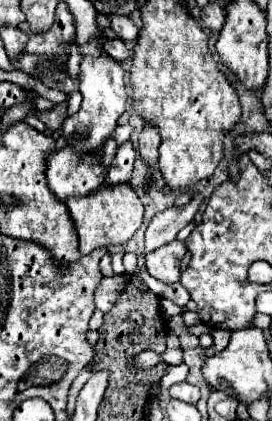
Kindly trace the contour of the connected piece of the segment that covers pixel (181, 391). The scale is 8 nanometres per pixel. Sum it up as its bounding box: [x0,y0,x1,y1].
[169,382,199,404]

